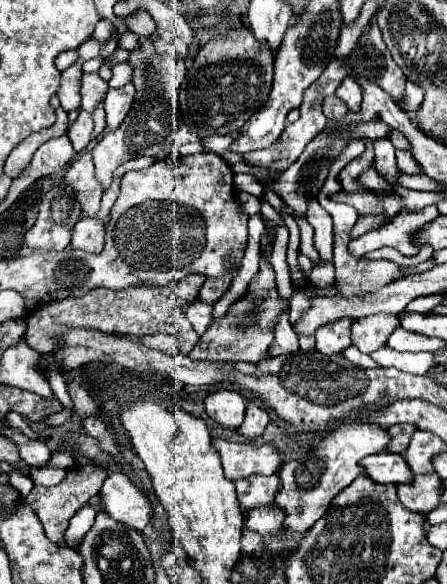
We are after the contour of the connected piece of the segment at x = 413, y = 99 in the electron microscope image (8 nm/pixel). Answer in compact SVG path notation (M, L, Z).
M408 80L406 90L408 90L408 106L402 106L402 110L416 110L416 106L420 106L424 100L424 88L420 88L418 84Z

